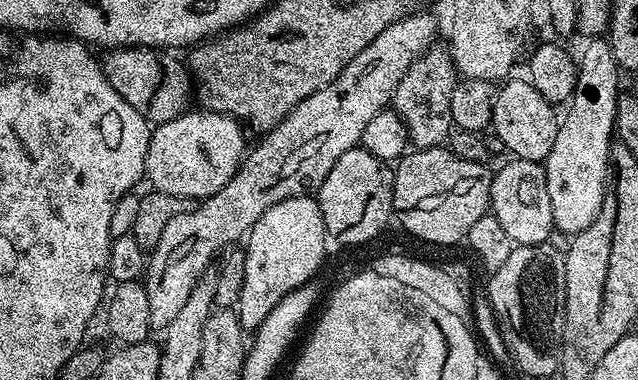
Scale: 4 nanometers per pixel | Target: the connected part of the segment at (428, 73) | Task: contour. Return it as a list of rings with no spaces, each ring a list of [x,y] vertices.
[[[430,46],[417,55],[393,91],[391,107],[399,114],[399,118],[403,118],[410,145],[414,149],[442,147],[449,136],[449,128],[454,127],[451,94],[459,82],[459,73],[452,55],[444,47],[437,47]]]

